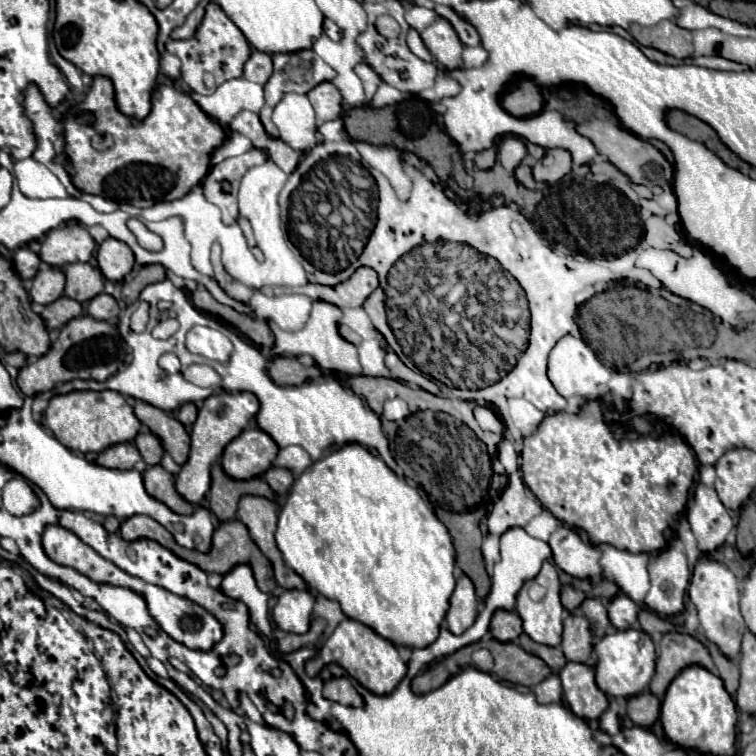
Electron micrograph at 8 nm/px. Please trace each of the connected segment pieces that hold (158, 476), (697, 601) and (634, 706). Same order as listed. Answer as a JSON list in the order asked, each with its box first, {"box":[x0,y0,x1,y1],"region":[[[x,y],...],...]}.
[{"box":[143,465,193,515],"region":[[[161,465],[145,469],[145,473],[143,473],[143,485],[145,485],[147,493],[153,499],[165,503],[171,511],[175,511],[179,515],[191,515],[193,513],[193,505],[187,503],[175,491],[175,477],[171,473],[167,473]]]},{"box":[689,559,745,659],"region":[[[699,559],[699,563],[693,569],[691,585],[689,585],[689,599],[697,607],[699,623],[705,633],[705,637],[719,647],[719,651],[727,659],[735,659],[741,653],[741,637],[745,633],[745,621],[739,613],[739,581],[737,577],[721,563],[713,559]]]},{"box":[627,691,659,729],"region":[[[645,691],[641,695],[635,695],[627,701],[627,717],[637,725],[637,727],[643,727],[643,729],[649,729],[657,717],[659,717],[659,699]]]}]

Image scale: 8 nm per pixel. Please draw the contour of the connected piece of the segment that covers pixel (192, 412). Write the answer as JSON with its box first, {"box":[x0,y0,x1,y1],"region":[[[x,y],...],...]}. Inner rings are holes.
{"box":[177,403,197,427],"region":[[[185,403],[185,405],[179,409],[177,419],[179,419],[185,427],[193,425],[193,423],[195,423],[195,419],[197,419],[197,407],[195,407],[193,403]]]}

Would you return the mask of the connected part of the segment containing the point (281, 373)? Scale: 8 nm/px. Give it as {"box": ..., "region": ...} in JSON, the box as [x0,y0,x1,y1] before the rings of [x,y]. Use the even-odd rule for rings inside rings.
{"box":[269,357,309,385],"region":[[[277,357],[275,361],[269,367],[269,375],[277,385],[297,385],[309,379],[307,367],[301,365],[295,357]],[[275,361],[277,361],[277,369],[275,369]]]}

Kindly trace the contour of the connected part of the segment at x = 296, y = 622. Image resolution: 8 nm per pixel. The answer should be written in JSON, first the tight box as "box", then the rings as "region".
{"box":[273,591,315,633],"region":[[[283,591],[283,595],[277,599],[277,605],[273,607],[275,625],[289,633],[307,633],[313,603],[315,599],[309,591]]]}

